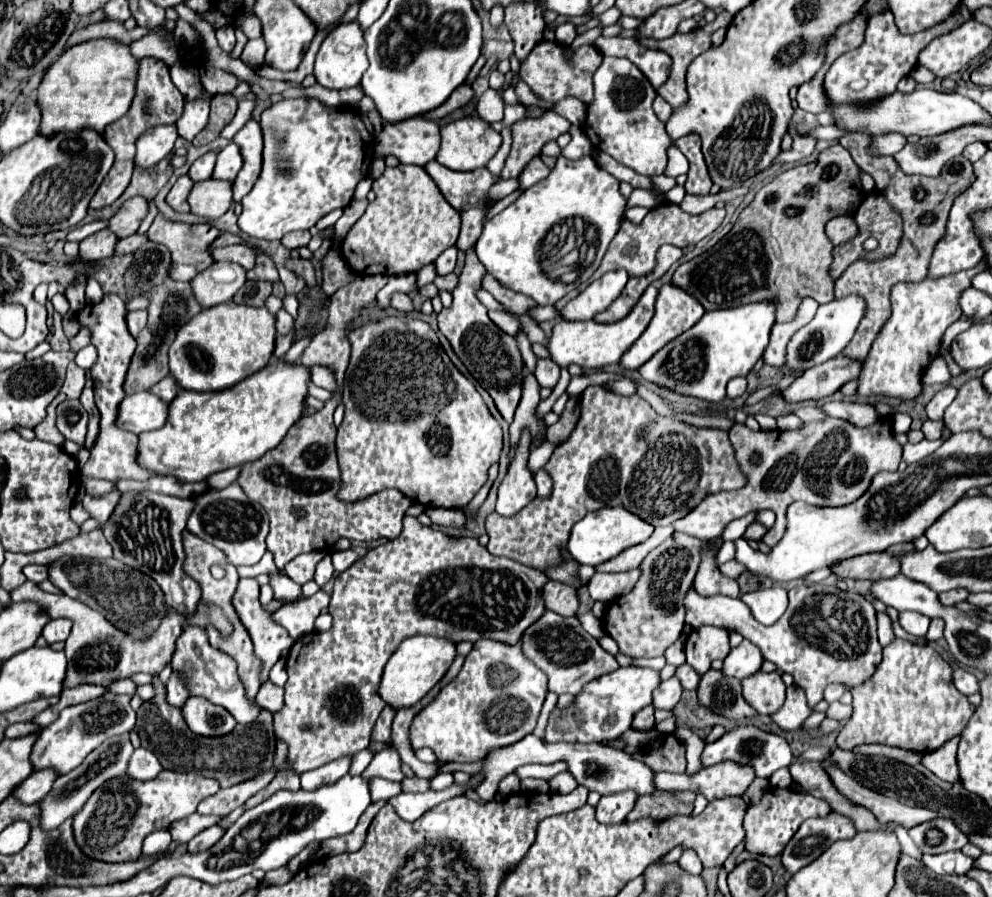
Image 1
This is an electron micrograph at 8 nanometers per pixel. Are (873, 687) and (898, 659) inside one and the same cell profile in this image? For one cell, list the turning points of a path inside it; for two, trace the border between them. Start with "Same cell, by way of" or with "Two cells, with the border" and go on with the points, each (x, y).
Same cell, by way of (892, 675)

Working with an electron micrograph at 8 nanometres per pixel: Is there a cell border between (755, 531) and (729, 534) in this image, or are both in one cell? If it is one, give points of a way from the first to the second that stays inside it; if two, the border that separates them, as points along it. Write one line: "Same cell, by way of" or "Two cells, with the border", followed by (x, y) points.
Two cells, with the border (743, 537), (746, 528), (752, 522), (757, 520)

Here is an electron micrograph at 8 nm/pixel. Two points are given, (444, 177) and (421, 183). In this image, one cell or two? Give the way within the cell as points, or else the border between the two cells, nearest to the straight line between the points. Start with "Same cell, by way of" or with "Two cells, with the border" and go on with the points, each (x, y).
Two cells, with the border (424, 168), (430, 175), (430, 178), (436, 182), (436, 186), (438, 186), (444, 198), (449, 202), (449, 205), (460, 214), (461, 228), (456, 245)

